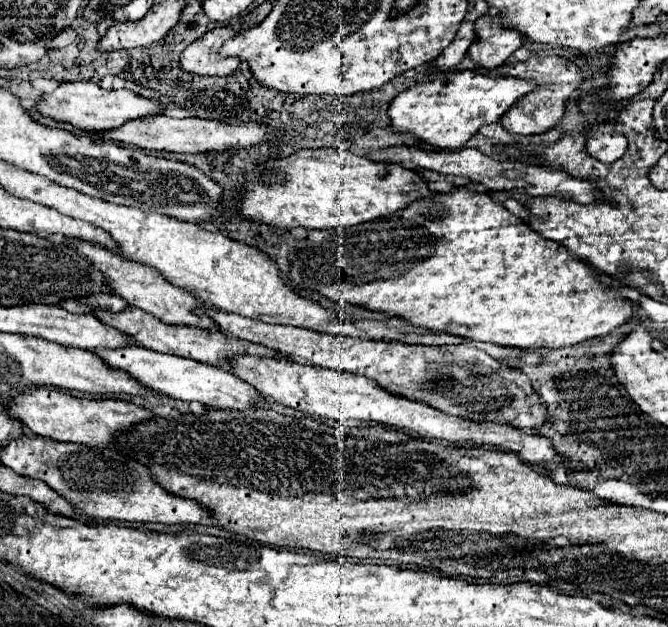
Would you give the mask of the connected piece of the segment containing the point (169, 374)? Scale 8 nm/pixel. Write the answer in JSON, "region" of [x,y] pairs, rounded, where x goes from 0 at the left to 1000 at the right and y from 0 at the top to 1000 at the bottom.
{"region":[[[190,552],[178,558],[145,558],[145,568],[151,568],[166,587],[181,587],[190,596],[196,596],[202,606],[217,612],[220,619],[241,625],[253,635],[277,638],[277,641],[301,641],[313,651],[325,654],[373,654],[388,644],[394,635],[373,616],[370,609],[358,609],[358,603],[346,590],[334,590],[325,584],[313,584],[295,574],[280,574],[271,568],[256,568],[256,565],[241,565],[241,561],[226,561],[211,552]]]}

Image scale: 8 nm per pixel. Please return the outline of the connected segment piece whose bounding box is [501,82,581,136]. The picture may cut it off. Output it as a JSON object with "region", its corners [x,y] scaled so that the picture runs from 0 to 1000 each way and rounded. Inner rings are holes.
{"region":[[[822,134],[816,150],[792,150],[780,156],[750,191],[753,204],[768,214],[813,214],[846,188],[846,172],[852,156],[870,140],[849,134]]]}

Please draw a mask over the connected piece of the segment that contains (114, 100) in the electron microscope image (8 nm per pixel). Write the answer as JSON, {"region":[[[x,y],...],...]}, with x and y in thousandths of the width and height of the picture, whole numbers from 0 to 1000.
{"region":[[[97,131],[82,147],[67,150],[61,163],[55,163],[61,182],[103,195],[124,207],[166,207],[184,201],[193,191],[235,185],[247,175],[247,166],[229,156],[208,153],[199,144],[154,144],[148,134],[139,131]]]}

